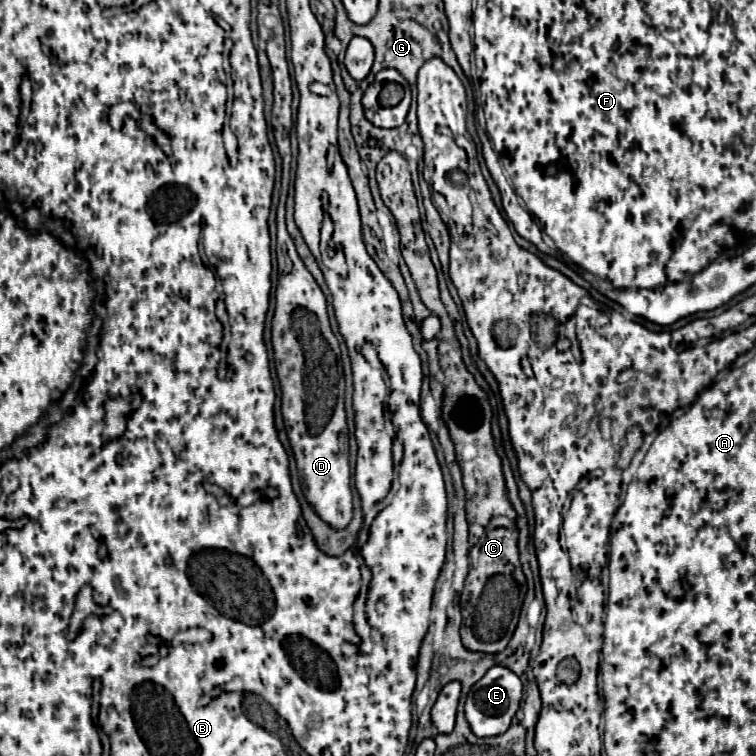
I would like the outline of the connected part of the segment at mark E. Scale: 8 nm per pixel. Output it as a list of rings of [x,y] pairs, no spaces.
[[[493,666],[477,684],[473,684],[465,702],[465,716],[473,734],[479,738],[503,734],[509,728],[511,718],[515,716],[519,708],[521,692],[523,692],[523,684],[517,674],[513,674],[509,668]]]

